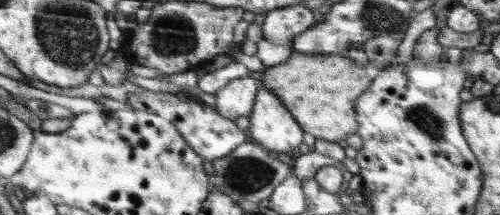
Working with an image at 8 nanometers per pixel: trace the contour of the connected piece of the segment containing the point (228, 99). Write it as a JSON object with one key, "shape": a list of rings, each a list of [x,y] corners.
{"shape":[[[250,76],[232,79],[226,87],[214,94],[214,108],[220,112],[221,117],[229,119],[236,119],[240,116],[249,117],[258,91],[258,80]]]}

